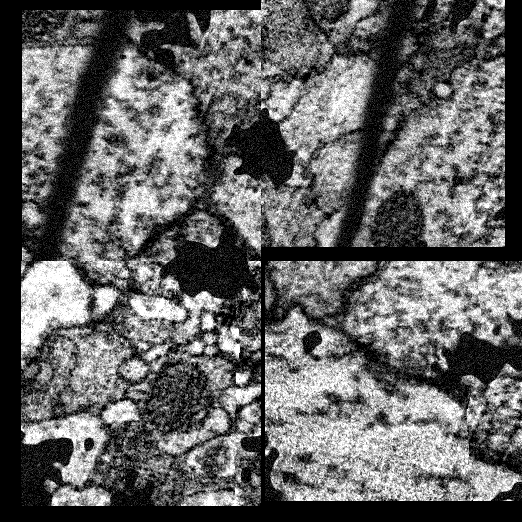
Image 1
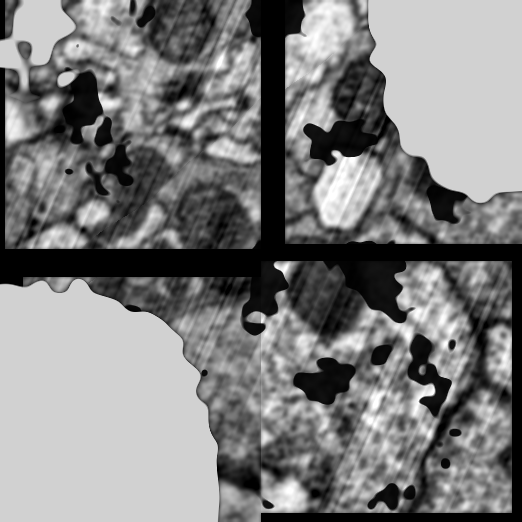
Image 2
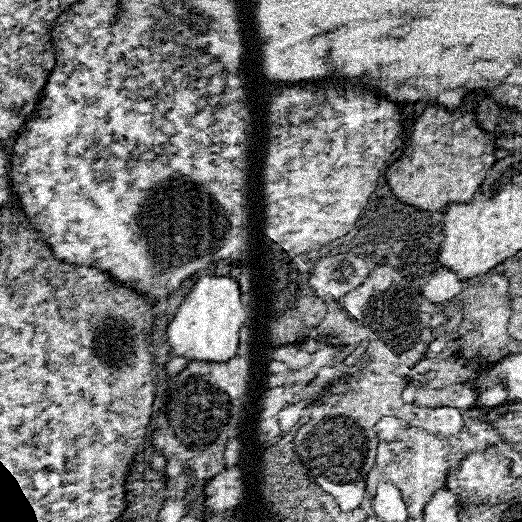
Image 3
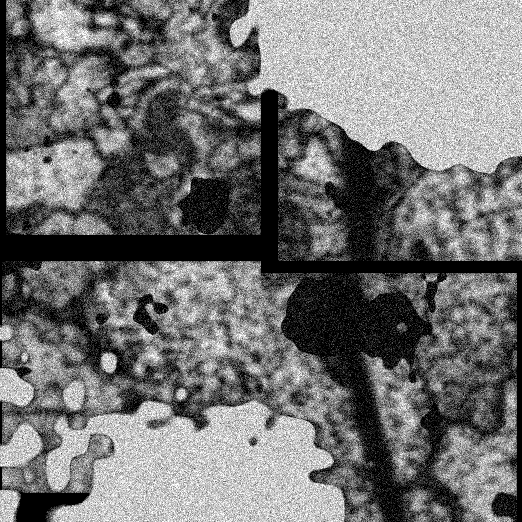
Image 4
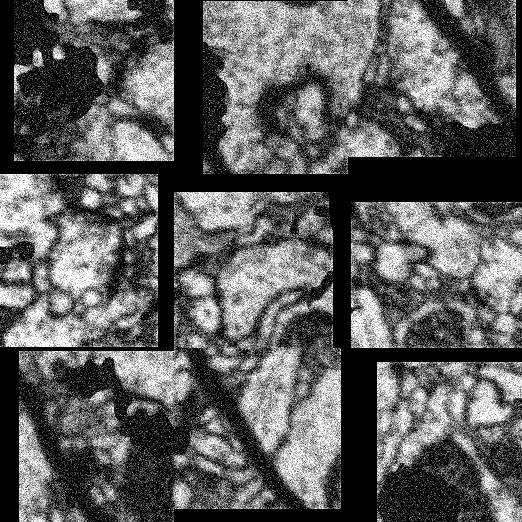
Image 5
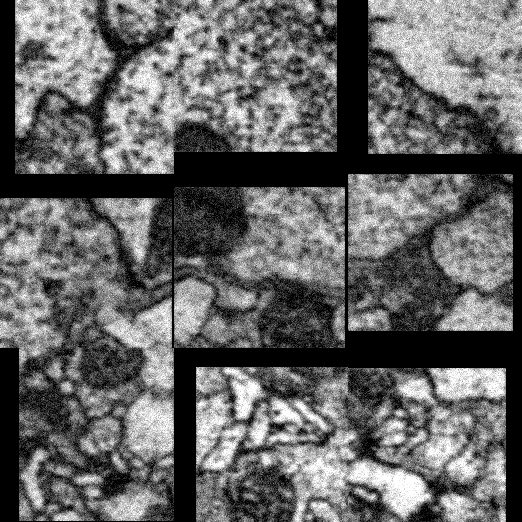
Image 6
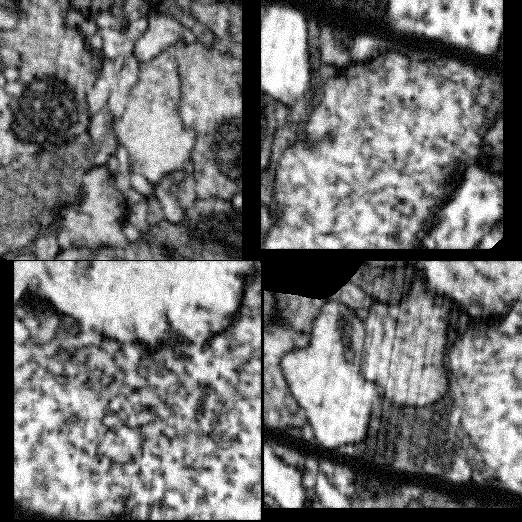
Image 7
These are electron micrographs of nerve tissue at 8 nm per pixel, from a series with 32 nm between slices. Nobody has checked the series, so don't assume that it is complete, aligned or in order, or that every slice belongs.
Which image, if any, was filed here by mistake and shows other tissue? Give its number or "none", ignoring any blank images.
5

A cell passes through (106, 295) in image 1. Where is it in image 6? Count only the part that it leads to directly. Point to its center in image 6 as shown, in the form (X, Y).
(369, 495)

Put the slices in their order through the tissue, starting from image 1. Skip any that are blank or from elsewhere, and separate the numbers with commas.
1, 2, 3, 4, 6, 7

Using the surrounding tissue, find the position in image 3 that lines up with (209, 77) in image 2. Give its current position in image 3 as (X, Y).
(301, 402)

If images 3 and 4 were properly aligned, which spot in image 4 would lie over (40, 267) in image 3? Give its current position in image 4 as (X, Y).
(432, 354)

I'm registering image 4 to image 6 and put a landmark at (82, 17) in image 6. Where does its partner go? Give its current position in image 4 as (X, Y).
(475, 509)

